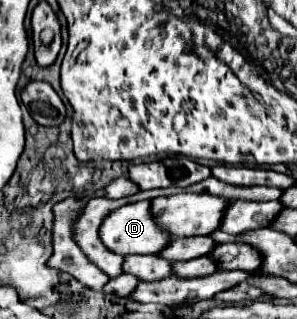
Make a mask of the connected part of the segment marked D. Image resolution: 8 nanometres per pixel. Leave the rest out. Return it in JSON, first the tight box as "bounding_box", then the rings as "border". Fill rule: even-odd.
{"bounding_box":[101,201,171,255],"border":[[[149,201],[125,205],[105,217],[101,225],[101,239],[111,251],[121,255],[159,255],[171,243],[171,235],[157,225]]]}

